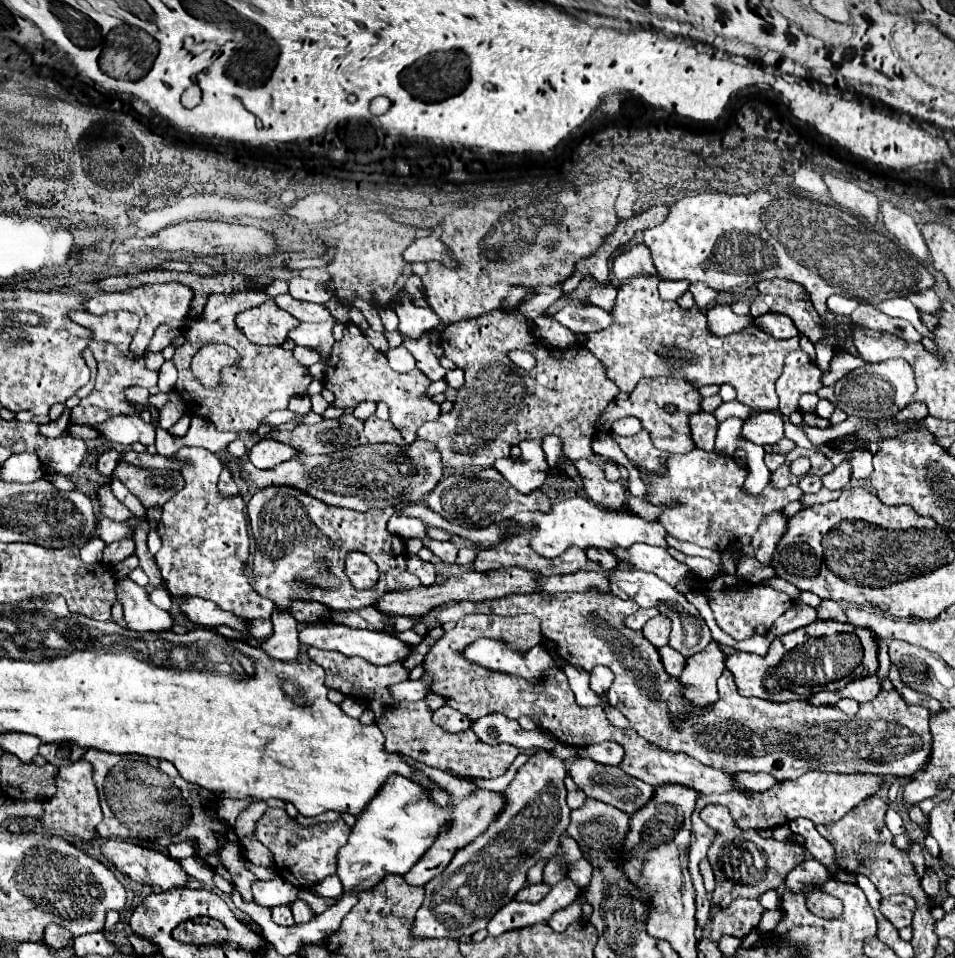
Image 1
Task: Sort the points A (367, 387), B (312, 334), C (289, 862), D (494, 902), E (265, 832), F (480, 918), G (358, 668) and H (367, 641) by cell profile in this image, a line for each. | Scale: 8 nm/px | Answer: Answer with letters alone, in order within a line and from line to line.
A
B
C E
D F
G
H

